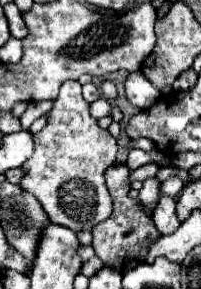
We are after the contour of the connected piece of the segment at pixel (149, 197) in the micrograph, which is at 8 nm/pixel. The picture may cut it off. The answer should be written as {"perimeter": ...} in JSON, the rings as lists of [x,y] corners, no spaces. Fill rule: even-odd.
{"perimeter":[[[148,177],[144,183],[142,183],[142,189],[140,189],[140,203],[144,205],[146,211],[152,211],[156,201],[158,201],[158,193],[160,193],[160,181],[156,177]]]}

